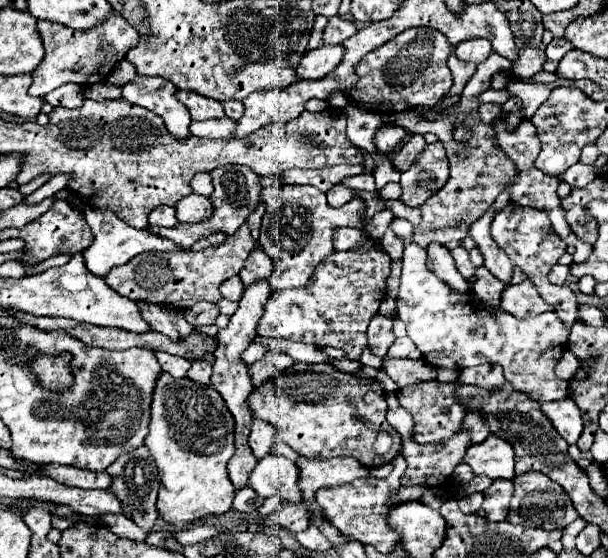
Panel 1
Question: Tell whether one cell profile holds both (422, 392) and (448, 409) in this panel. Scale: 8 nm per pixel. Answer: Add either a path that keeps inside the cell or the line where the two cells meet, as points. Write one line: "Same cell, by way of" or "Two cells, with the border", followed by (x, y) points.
Same cell, by way of (429, 410)

